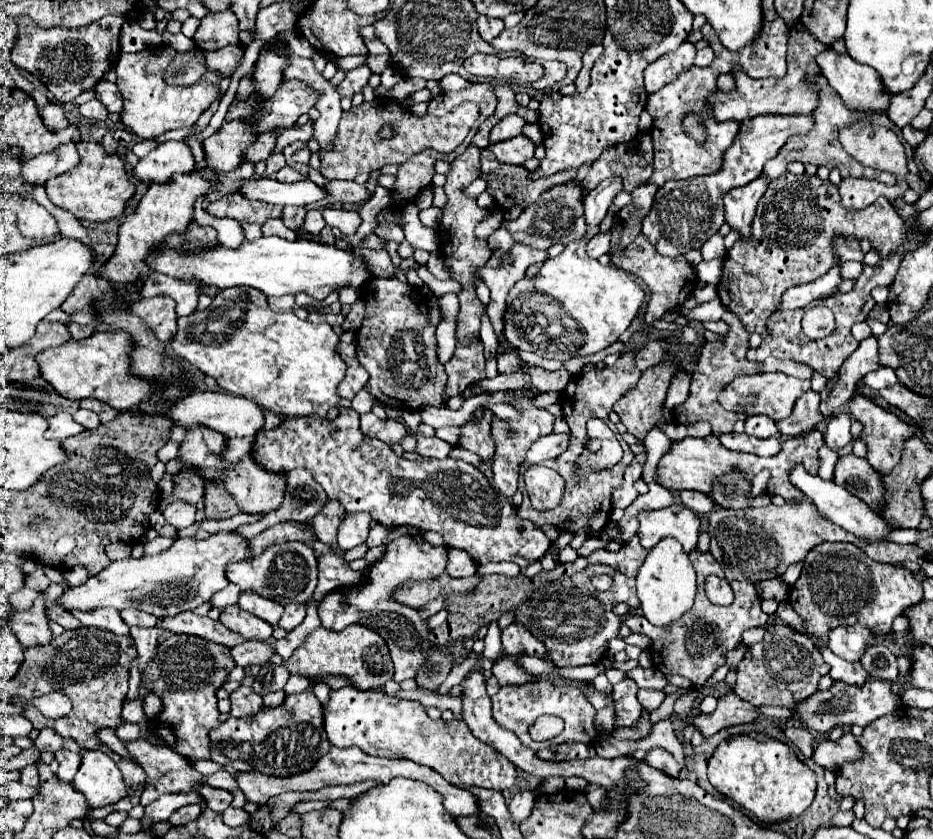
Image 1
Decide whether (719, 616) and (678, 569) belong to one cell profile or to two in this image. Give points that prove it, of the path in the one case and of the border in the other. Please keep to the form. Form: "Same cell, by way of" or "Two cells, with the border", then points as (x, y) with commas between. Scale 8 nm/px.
Two cells, with the border (672, 622), (680, 620), (680, 617), (683, 617), (694, 606), (697, 591), (697, 575), (696, 570), (694, 569), (692, 562), (690, 561), (689, 554)

